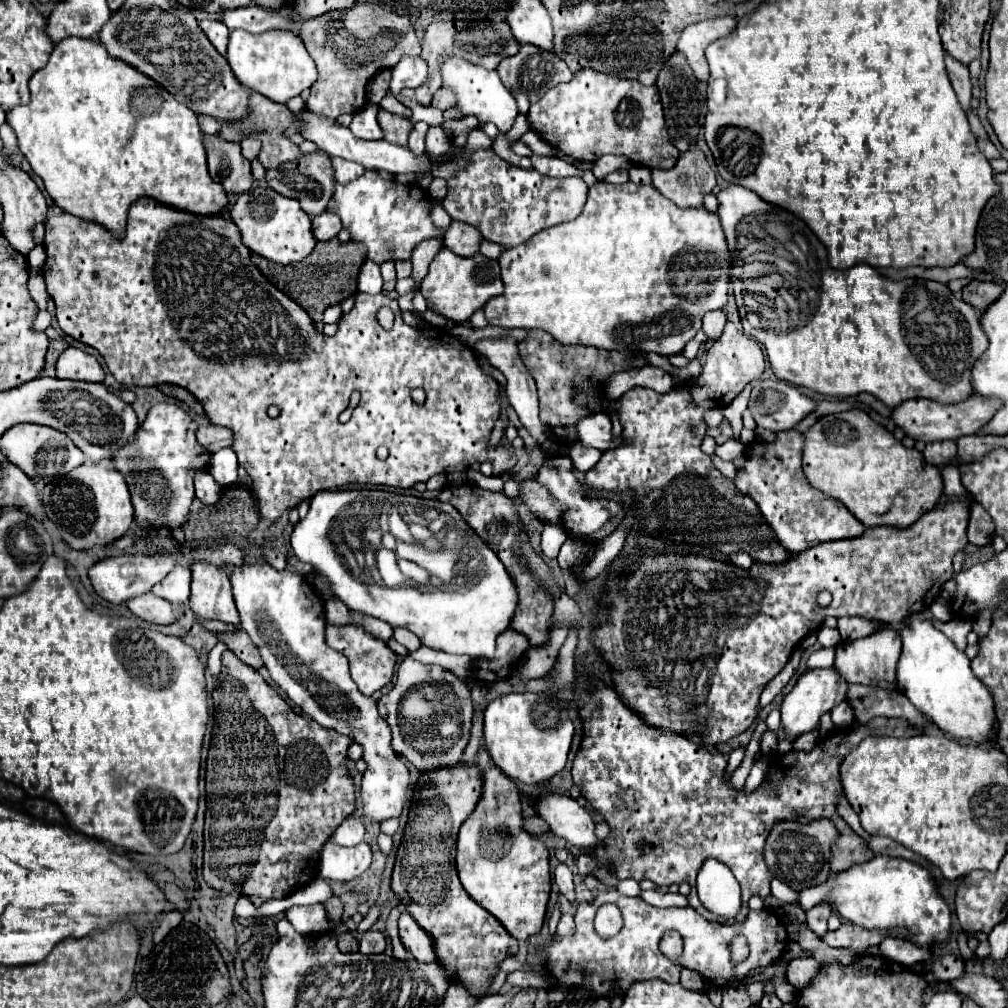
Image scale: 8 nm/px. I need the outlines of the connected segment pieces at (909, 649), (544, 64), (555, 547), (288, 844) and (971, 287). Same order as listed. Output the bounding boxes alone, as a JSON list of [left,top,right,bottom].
[[898,613,994,743],[498,45,572,115],[542,523,568,559],[204,651,354,905],[962,281,1004,313]]

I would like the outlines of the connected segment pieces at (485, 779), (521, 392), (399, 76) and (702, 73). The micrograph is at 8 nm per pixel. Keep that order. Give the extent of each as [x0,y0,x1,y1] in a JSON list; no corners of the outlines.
[[458,747,550,941],[474,339,560,451],[390,55,428,95],[676,17,736,81]]

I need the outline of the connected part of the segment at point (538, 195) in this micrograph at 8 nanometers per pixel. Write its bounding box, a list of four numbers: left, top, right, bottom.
[442,149,588,247]

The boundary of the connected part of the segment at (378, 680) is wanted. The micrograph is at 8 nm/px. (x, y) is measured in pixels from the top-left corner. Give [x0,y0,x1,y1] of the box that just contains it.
[326,625,396,697]

